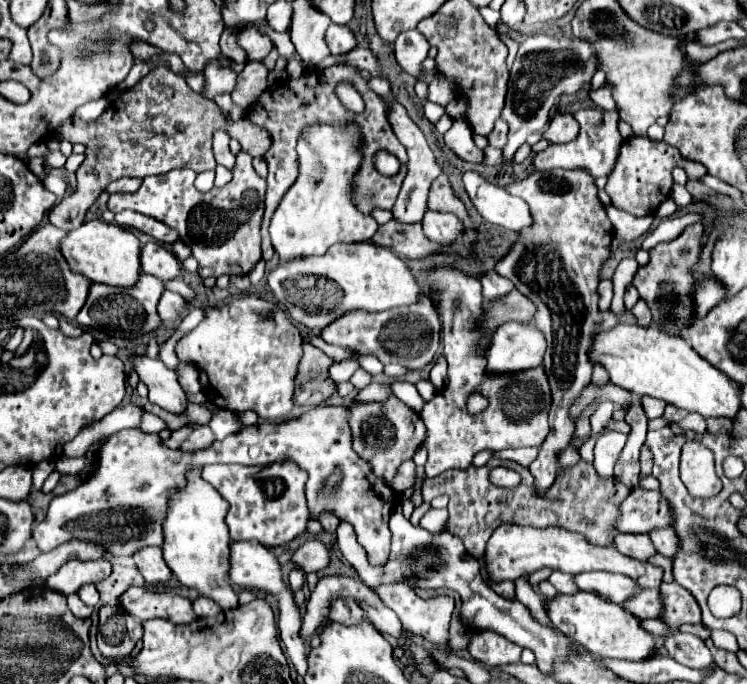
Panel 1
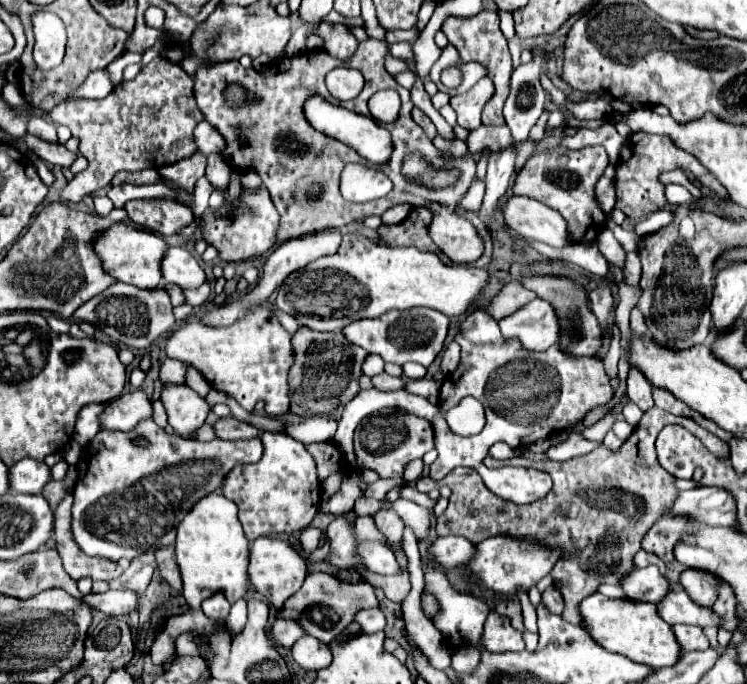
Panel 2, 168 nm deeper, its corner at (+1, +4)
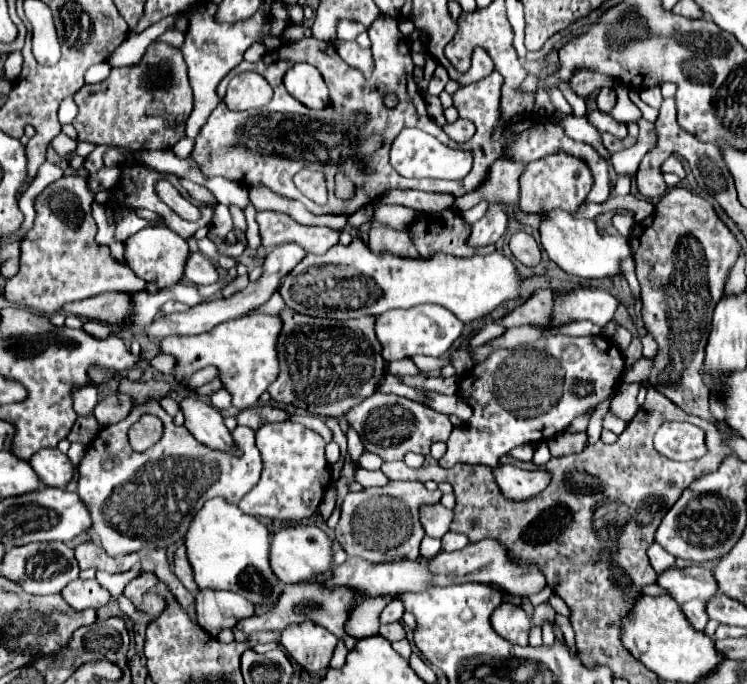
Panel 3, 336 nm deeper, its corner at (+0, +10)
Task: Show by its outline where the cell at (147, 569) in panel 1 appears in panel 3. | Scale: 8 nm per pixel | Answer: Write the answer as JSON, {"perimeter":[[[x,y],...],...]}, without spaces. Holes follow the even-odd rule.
{"perimeter":[[[178,548],[176,550],[176,558],[174,558],[174,574],[180,578],[180,582],[190,590],[190,592],[198,592],[198,586],[194,582],[194,574],[192,574],[192,566],[188,562],[186,556],[186,548]]]}

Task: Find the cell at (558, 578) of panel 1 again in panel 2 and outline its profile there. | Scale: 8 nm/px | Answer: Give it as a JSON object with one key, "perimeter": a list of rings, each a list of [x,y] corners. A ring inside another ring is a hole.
{"perimeter":[[[603,583],[599,586],[599,593],[605,595],[608,598],[613,599],[626,599],[627,596],[623,590],[617,585],[610,585]]]}

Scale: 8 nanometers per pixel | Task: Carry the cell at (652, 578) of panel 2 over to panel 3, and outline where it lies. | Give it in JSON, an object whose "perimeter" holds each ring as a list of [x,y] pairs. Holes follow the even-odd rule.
{"perimeter":[[[690,566],[682,570],[670,568],[666,570],[666,574],[658,576],[658,584],[666,588],[678,604],[684,604],[694,598],[708,602],[720,592],[712,570],[702,566]]]}

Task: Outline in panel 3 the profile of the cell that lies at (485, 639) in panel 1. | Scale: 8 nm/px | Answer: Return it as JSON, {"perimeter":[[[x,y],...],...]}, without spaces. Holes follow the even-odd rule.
{"perimeter":[[[504,602],[498,610],[494,610],[490,620],[492,620],[492,628],[502,638],[520,646],[528,646],[528,632],[532,628],[532,622],[520,606]]]}

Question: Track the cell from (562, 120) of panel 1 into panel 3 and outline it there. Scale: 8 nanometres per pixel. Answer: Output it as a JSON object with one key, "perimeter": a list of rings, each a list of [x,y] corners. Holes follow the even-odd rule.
{"perimeter":[[[602,88],[600,94],[598,94],[598,98],[596,98],[596,102],[598,102],[600,110],[604,110],[604,112],[612,110],[614,104],[616,104],[616,92],[614,92],[614,88]]]}

